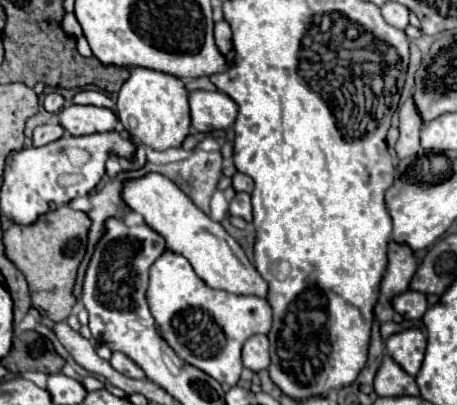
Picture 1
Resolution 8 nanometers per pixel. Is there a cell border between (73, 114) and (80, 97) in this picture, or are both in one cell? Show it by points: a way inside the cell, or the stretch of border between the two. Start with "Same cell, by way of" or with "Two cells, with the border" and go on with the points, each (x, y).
Two cells, with the border (70, 103), (108, 108), (110, 109), (110, 111), (116, 113)

